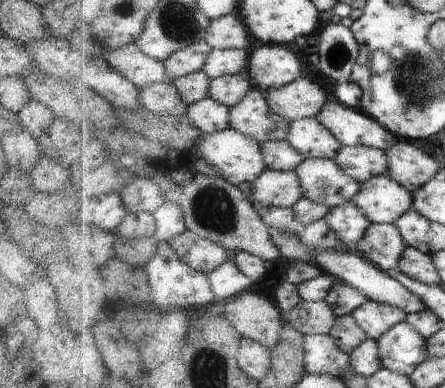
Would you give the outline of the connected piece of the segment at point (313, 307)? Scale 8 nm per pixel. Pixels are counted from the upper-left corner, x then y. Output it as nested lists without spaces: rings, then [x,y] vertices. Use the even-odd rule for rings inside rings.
[[[303,300],[287,315],[287,321],[305,335],[327,335],[335,328],[338,316],[331,303]]]

